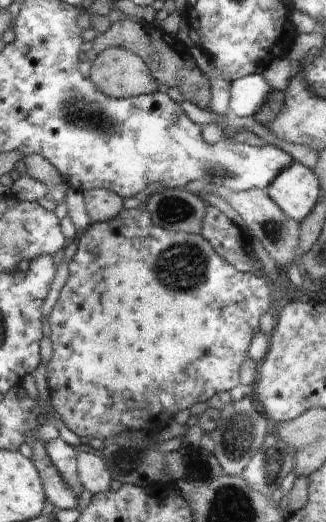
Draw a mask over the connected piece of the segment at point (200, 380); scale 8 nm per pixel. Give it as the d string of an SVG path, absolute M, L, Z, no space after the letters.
M136 208L122 210L114 219L89 224L76 237L76 241L78 249L68 263L69 276L57 302L48 311L52 357L46 364L46 371L50 398L48 402L51 402L61 417L60 423L82 440L99 438L107 443L107 440L113 440L117 434L125 430L149 428L149 418L153 430L161 428L161 424L157 424L155 420L163 420L163 416L167 414L175 418L179 416L179 412L187 412L187 408L203 404L203 401L209 400L217 392L231 392L239 385L243 385L243 364L247 364L247 360L253 360L258 367L265 360L270 339L269 335L260 334L263 332L263 316L267 316L267 312L276 314L282 303L280 287L264 276L256 276L254 272L239 272L215 248L211 248L212 244L206 237L200 234L163 230L152 223L146 210Z

